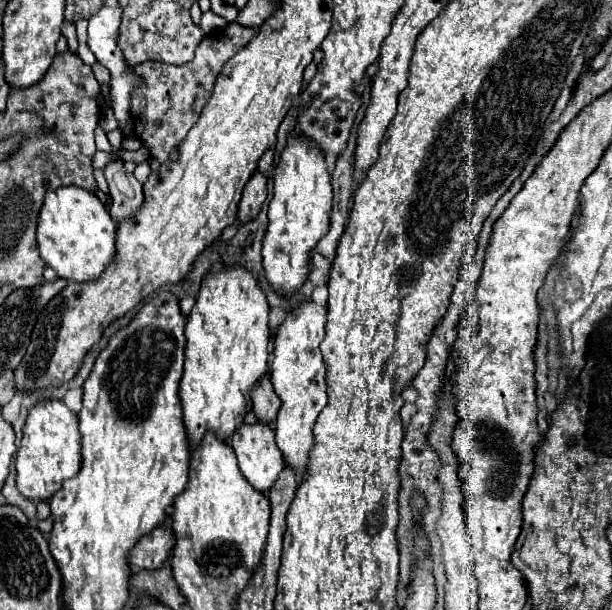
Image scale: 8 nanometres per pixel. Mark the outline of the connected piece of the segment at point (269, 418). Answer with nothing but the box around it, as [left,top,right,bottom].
[252,373,280,425]

